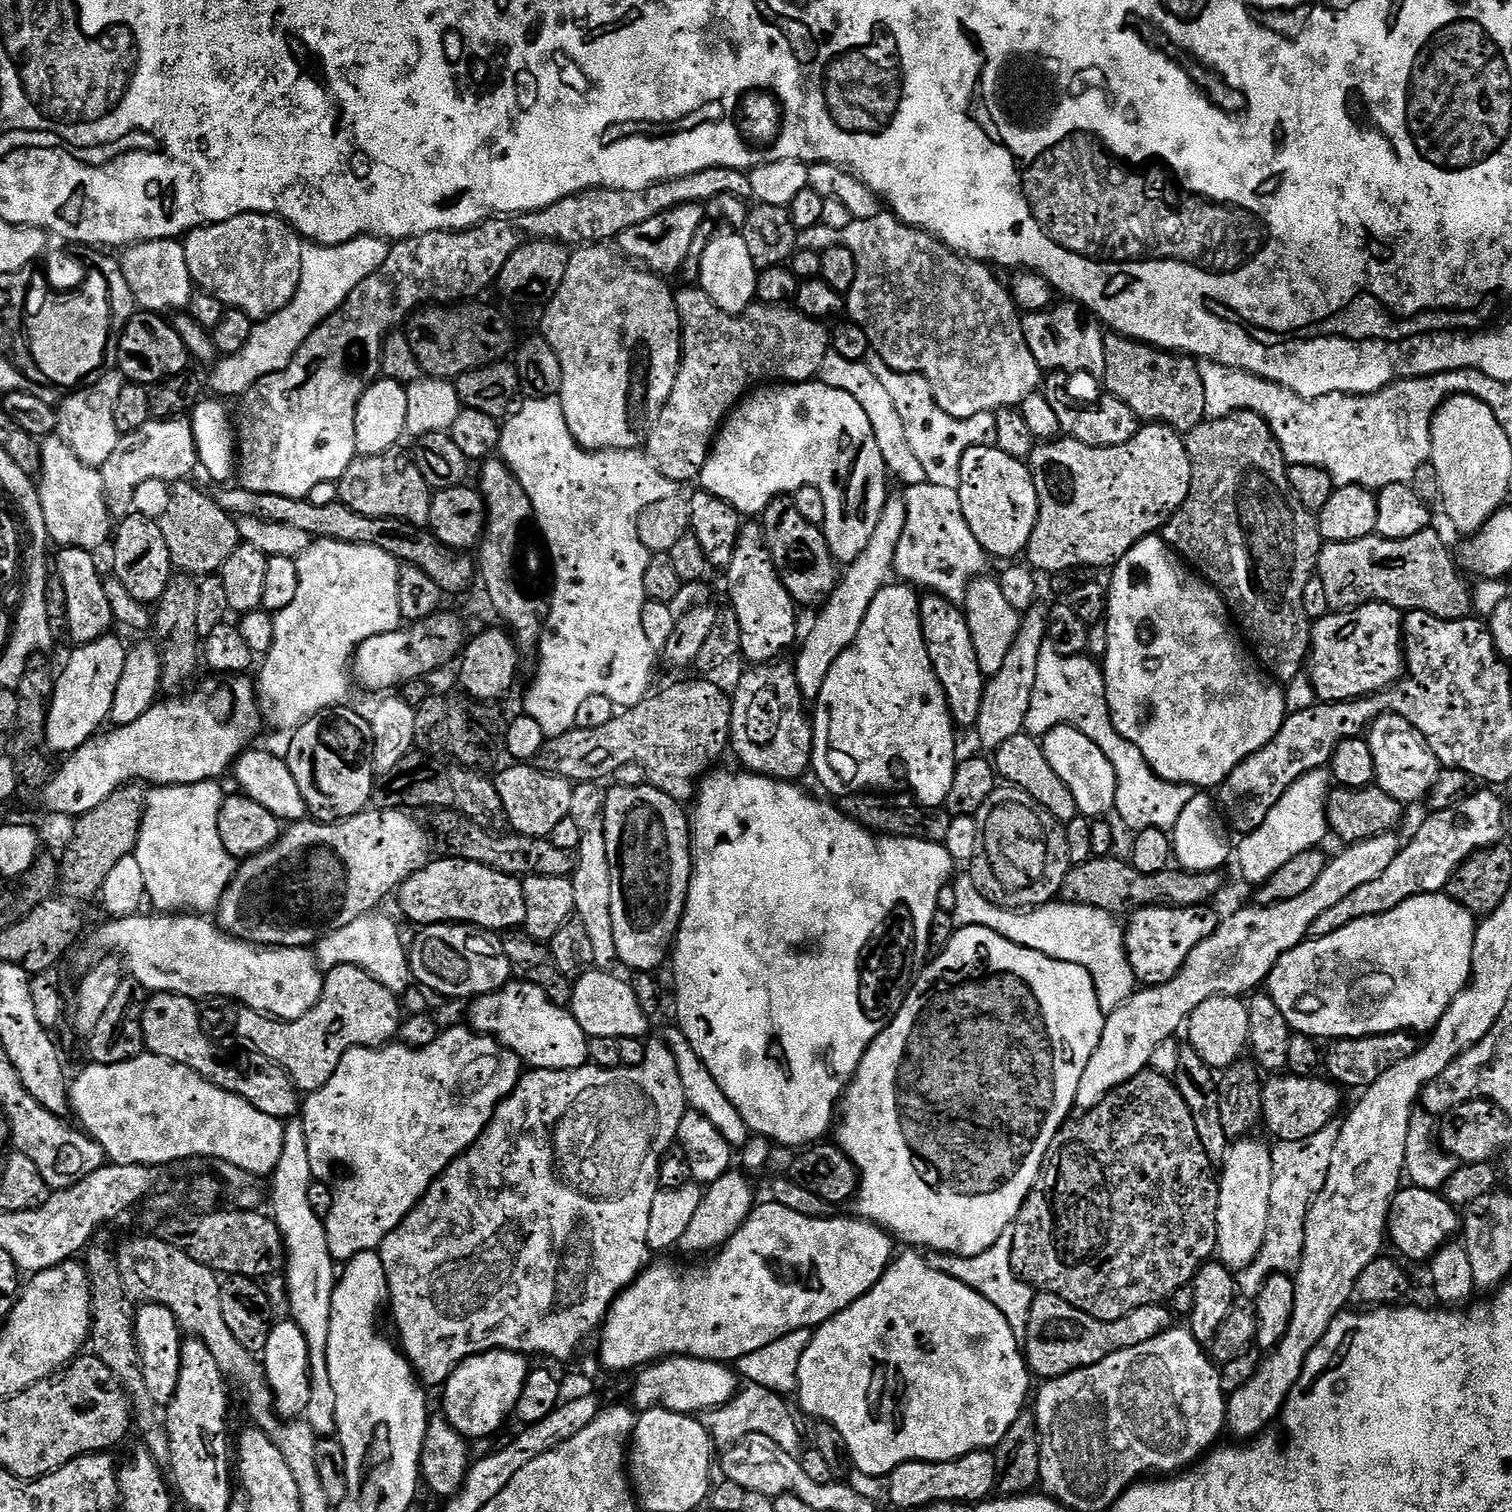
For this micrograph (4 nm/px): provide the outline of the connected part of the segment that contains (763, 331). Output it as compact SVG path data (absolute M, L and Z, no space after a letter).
M684 286L681 292L675 293L676 309L680 315L680 330L682 333L682 355L680 357L680 369L676 375L674 382L674 390L670 394L670 398L666 402L666 406L662 410L662 414L658 418L658 422L654 426L654 430L650 434L646 451L652 460L658 466L658 470L662 470L662 474L666 474L666 478L683 482L683 480L695 481L700 475L702 466L706 462L708 453L711 452L713 441L715 441L721 424L728 419L729 412L736 407L737 404L743 401L749 391L757 386L767 385L769 382L787 382L790 384L802 384L811 381L813 378L819 377L820 367L826 358L826 354L830 350L830 332L827 327L819 320L811 320L806 318L806 314L802 314L794 306L785 306L783 304L762 304L753 302L747 310L739 314L731 312L723 312L720 307L712 301L709 296L704 293L704 289L699 286Z

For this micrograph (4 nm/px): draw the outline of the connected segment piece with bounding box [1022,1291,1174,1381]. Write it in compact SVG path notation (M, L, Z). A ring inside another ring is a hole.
M1037 1291L1030 1306L1030 1322L1022 1337L1022 1351L1033 1377L1053 1380L1079 1368L1094 1366L1123 1348L1142 1346L1142 1342L1150 1342L1150 1338L1168 1331L1173 1324L1173 1313L1164 1304L1138 1306L1138 1310L1117 1320L1099 1320L1054 1294Z

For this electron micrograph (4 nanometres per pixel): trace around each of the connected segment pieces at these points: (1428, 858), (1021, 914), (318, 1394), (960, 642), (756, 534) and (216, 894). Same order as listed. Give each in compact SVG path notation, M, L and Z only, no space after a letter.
M1480 790L1466 795L1449 809L1426 815L1420 829L1413 834L1412 841L1409 844L1407 841L1401 847L1390 866L1378 878L1374 878L1374 882L1358 886L1358 890L1354 890L1354 894L1346 894L1338 906L1330 906L1330 910L1326 910L1326 914L1321 914L1318 922L1314 922L1311 935L1334 934L1334 930L1342 930L1350 926L1350 922L1367 916L1381 916L1415 896L1444 892L1460 863L1478 850L1491 848L1505 839L1504 804L1492 793L1495 791L1484 791L1488 792Z
M957 875L954 880L955 907L950 913L957 929L970 926L982 926L986 930L994 930L994 934L1002 934L1010 942L1018 946L1026 946L1030 950L1038 950L1055 960L1074 962L1082 966L1090 974L1094 982L1094 990L1098 994L1098 1006L1105 1014L1112 1011L1112 960L1127 961L1124 949L1124 928L1111 928L1104 924L1106 914L1097 908L1081 904L1065 904L1053 902L1042 904L1039 908L1017 910L1003 908L990 902L976 887L971 875Z
M292 1118L284 1126L282 1158L272 1171L272 1209L270 1215L284 1236L286 1273L288 1272L288 1304L292 1307L291 1319L306 1334L306 1346L310 1346L310 1402L303 1419L316 1431L317 1437L332 1438L336 1431L336 1407L338 1398L334 1386L330 1386L330 1366L326 1362L326 1342L330 1342L330 1310L338 1279L338 1264L330 1254L330 1242L326 1242L324 1220L310 1207L310 1186L313 1182L310 1170L310 1150L306 1142L303 1119Z
M924 594L920 596L920 621L926 650L930 654L934 674L946 694L952 722L961 729L971 729L982 709L986 678L978 666L978 654L974 654L974 638L963 609L944 596Z
M745 523L740 529L740 537L732 560L726 569L728 575L728 600L741 626L741 648L739 655L749 661L749 665L767 664L775 661L796 640L796 611L798 605L792 595L782 586L770 550L764 541L764 530L759 523Z
M219 783L170 784L163 790L152 790L146 796L146 815L140 827L138 855L142 874L146 878L147 899L156 903L155 911L168 914L172 904L189 904L196 914L208 914L219 905L220 895L228 888L228 881L236 874L237 861L229 856L218 834L218 814L222 803Z

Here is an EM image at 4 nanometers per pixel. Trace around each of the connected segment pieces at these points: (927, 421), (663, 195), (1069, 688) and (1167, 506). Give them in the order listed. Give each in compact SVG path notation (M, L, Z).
M870 351L866 363L870 370L874 370L878 382L882 382L882 386L886 386L886 391L890 393L890 398L902 418L902 426L906 426L906 442L910 442L914 458L918 458L922 470L926 470L928 482L959 489L960 467L966 450L978 446L996 447L998 442L996 413L983 412L974 414L974 418L959 420L938 407L936 399L932 396L930 382L926 378L918 374L894 371L890 366L886 366L886 362L882 362L877 352Z
M711 168L710 170L702 170L698 174L686 174L682 178L674 178L673 180L660 180L657 184L651 184L649 188L642 190L634 190L633 192L623 192L622 190L614 190L613 188L588 188L585 192L579 192L573 196L562 198L558 202L554 202L550 206L546 206L537 212L525 212L523 214L513 215L511 218L493 218L490 220L483 220L482 223L476 225L475 228L467 228L461 232L431 232L430 234L422 234L415 236L412 240L398 240L389 247L386 254L386 262L382 262L382 266L378 266L378 270L374 270L374 274L370 274L370 278L366 278L366 282L358 282L358 286L354 286L354 290L346 298L346 302L340 307L338 312L333 316L328 316L317 326L311 334L302 342L302 346L298 350L298 354L294 354L294 358L290 362L290 366L286 366L286 370L275 372L274 374L266 374L266 378L262 378L254 386L250 386L244 392L244 395L239 397L238 404L240 404L240 413L237 411L234 416L234 427L236 429L236 439L238 441L238 476L240 472L240 480L238 480L239 487L250 490L251 492L265 492L266 494L282 494L286 498L294 498L295 500L305 499L310 490L314 489L319 483L330 483L332 481L339 481L352 461L356 459L358 453L356 451L356 439L354 438L354 422L356 421L356 407L362 398L364 391L375 384L377 380L381 379L382 373L380 370L380 359L382 358L382 346L384 340L389 332L397 331L411 317L412 313L425 306L452 306L457 302L468 302L476 296L479 292L484 292L489 287L490 289L495 285L496 279L500 277L502 266L506 266L506 261L510 258L510 254L514 254L514 250L518 250L530 240L559 240L561 244L569 246L584 246L595 244L597 242L612 242L616 237L622 234L622 230L630 230L630 226L638 226L642 222L647 222L650 218L655 218L656 215L662 214L666 210L670 210L674 206L682 206L683 204L703 204L719 195L730 194L737 196L742 201L748 202L752 200L752 191L750 190L750 178L748 172L739 172L733 168Z
M1045 646L1038 658L1037 677L1034 680L1033 693L1030 695L1030 706L1026 712L1023 731L1030 736L1043 738L1049 730L1059 724L1074 726L1082 734L1086 734L1086 738L1090 738L1090 742L1094 742L1094 746L1098 746L1098 750L1102 750L1102 754L1106 754L1106 758L1110 758L1110 766L1114 766L1114 774L1116 775L1116 807L1114 812L1115 815L1120 815L1120 820L1126 827L1133 828L1133 833L1137 834L1151 828L1165 830L1175 828L1178 814L1188 805L1190 798L1198 795L1197 789L1190 784L1175 784L1158 778L1158 774L1154 774L1154 770L1146 762L1146 758L1142 758L1142 750L1138 750L1138 746L1134 746L1134 742L1126 742L1126 738L1122 738L1122 734L1118 734L1108 709L1104 670L1093 657L1087 654L1063 656L1051 646Z
M1145 423L1130 442L1109 448L1091 448L1086 442L1071 438L1040 442L1026 463L1040 503L1038 522L1026 549L1027 563L1037 573L1068 572L1071 568L1107 569L1115 565L1142 537L1163 529L1182 502L1186 502L1192 485L1192 463L1185 437L1169 424Z

